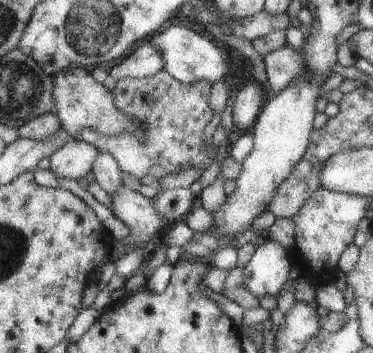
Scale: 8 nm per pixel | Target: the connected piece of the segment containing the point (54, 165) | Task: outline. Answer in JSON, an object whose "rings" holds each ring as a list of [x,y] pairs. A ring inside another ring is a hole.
{"rings":[[[68,141],[62,149],[52,154],[49,158],[49,168],[62,178],[85,177],[93,168],[94,159],[99,150],[84,141]]]}

